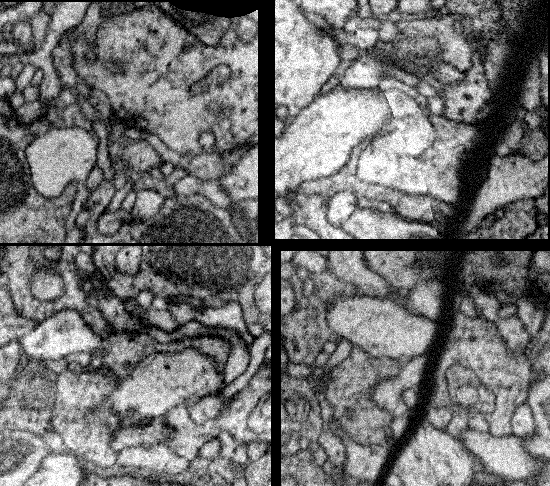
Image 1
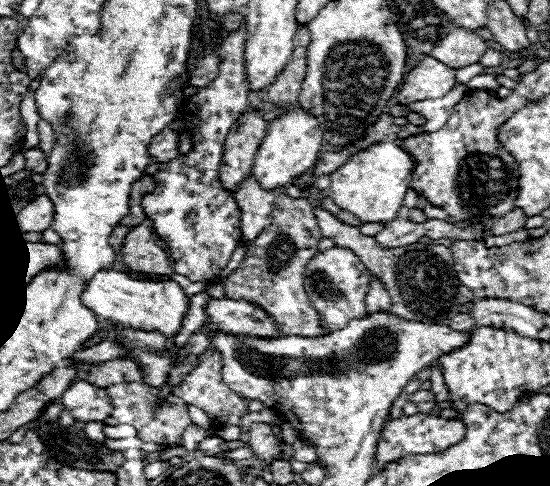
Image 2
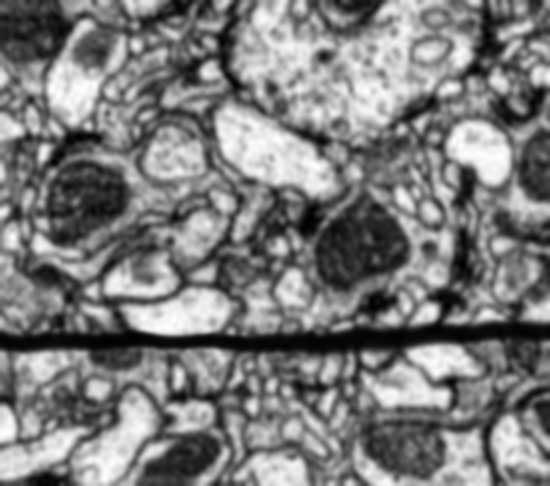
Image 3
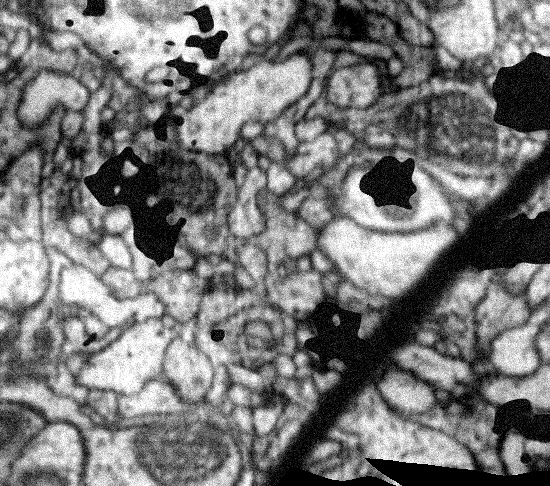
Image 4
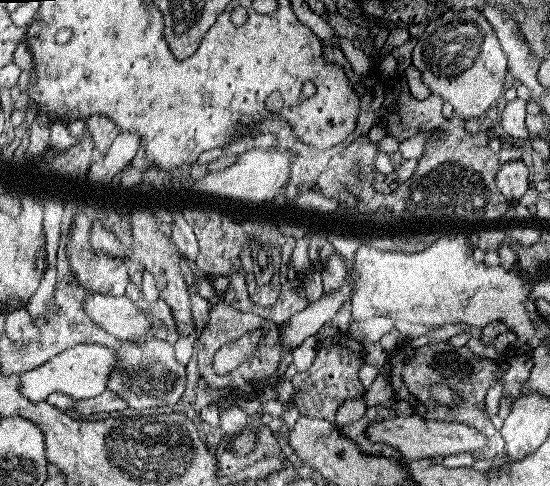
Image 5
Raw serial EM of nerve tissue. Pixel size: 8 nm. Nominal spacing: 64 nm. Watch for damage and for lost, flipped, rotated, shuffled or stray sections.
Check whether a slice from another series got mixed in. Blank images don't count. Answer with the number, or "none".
2

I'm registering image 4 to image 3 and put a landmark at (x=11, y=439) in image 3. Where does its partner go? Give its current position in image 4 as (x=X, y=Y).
(x=496, y=364)

